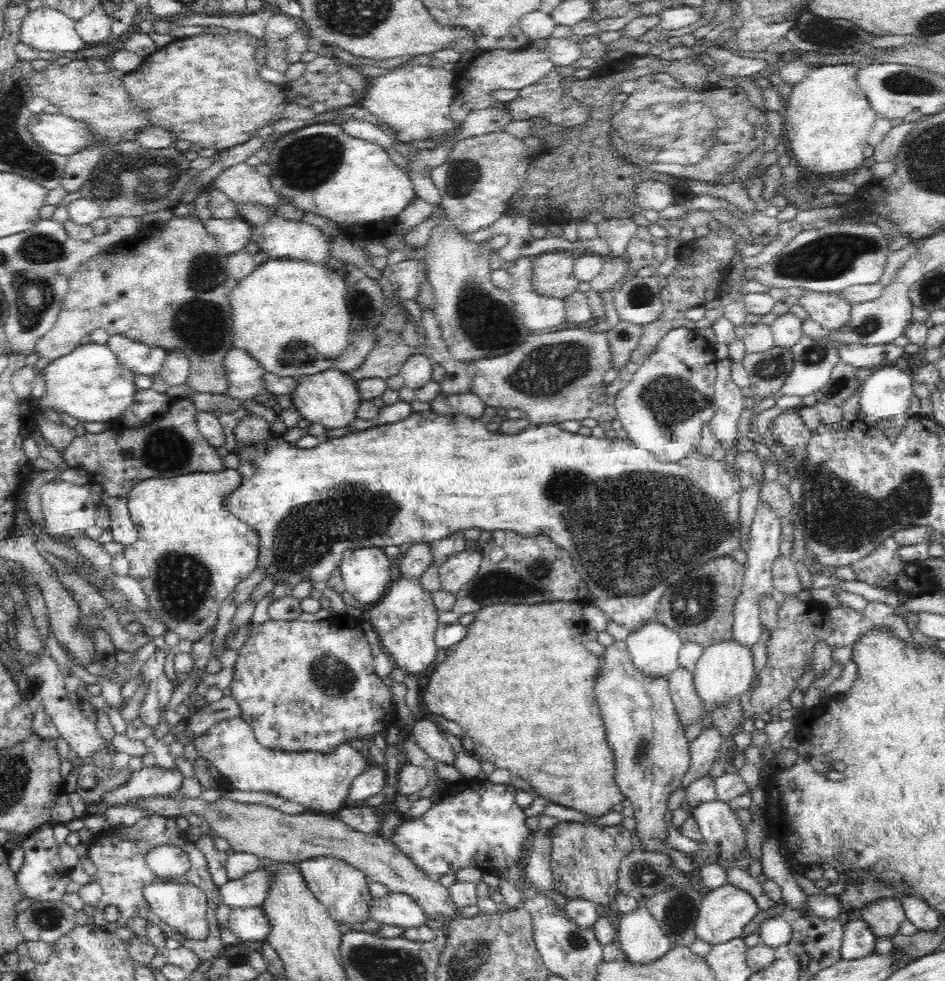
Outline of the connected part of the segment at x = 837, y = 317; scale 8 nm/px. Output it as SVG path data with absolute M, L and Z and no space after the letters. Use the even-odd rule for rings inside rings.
M808 291L797 299L810 318L829 331L844 328L850 320L852 304L846 297L834 293Z

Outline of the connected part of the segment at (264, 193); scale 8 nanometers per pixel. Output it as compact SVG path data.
M248 161L224 169L213 180L212 187L226 193L234 203L267 205L276 211L282 197L273 190L269 177L256 171Z

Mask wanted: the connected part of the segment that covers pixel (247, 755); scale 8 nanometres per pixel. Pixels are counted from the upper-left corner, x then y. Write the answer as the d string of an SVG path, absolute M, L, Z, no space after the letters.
M240 717L222 720L222 722L214 724L210 730L196 737L194 747L198 751L198 757L204 758L212 764L212 767L220 773L221 778L226 778L230 788L234 788L235 791L271 792L290 800L290 802L302 804L309 812L321 815L332 815L339 811L344 806L353 780L358 775L363 775L371 767L370 758L364 758L359 750L352 748L349 743L340 745L334 752L327 755L316 752L282 752L265 748L256 741L253 729Z

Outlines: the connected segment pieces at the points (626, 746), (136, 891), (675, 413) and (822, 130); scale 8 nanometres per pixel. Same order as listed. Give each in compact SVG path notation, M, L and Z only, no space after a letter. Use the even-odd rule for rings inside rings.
M619 633L615 641L608 647L605 648L603 652L603 657L601 658L601 663L599 664L600 674L598 674L599 682L596 687L596 699L599 702L600 713L602 716L602 721L604 722L604 727L607 735L607 742L613 751L613 756L615 757L615 781L620 787L620 790L624 793L625 798L631 800L632 810L634 814L634 820L636 821L636 836L634 837L635 843L639 844L640 850L644 852L656 852L663 853L670 850L670 846L666 844L666 838L668 836L669 827L672 825L665 820L665 812L668 810L668 798L670 794L674 792L681 784L682 777L689 772L689 766L691 764L691 755L690 755L690 743L682 732L682 725L680 725L680 718L676 715L676 710L674 703L672 701L670 692L669 692L669 682L667 677L658 677L654 679L650 676L644 675L642 671L636 668L636 665L632 662L631 656L627 651L627 645L623 639L621 633Z
M148 816L138 820L133 826L128 828L128 835L125 838L118 839L116 836L99 834L97 839L94 839L88 846L87 858L93 861L97 867L95 874L95 881L100 884L103 889L103 895L99 899L93 911L93 922L98 926L106 929L107 931L114 932L121 926L126 926L126 922L133 916L140 916L145 918L147 922L153 922L157 924L162 930L163 934L169 940L177 940L183 938L179 932L168 926L158 915L152 913L150 905L146 899L144 899L143 890L152 884L152 882L177 882L177 883L192 883L198 886L198 888L206 892L208 900L212 900L216 896L216 904L208 904L208 930L209 934L204 938L204 942L200 942L200 946L196 946L196 954L200 957L202 962L214 961L216 957L220 957L224 953L224 943L220 939L220 930L223 929L216 921L216 909L222 903L220 898L220 887L216 886L216 883L212 880L212 875L209 874L208 863L204 858L204 853L198 850L194 838L190 835L190 832L180 830L178 828L175 819L165 819L162 816ZM157 846L177 846L181 848L189 856L190 868L178 878L165 879L159 877L152 872L152 869L146 864L146 855L149 850L156 848ZM114 904L119 908L119 919L115 922L106 921L104 916L104 908Z
M681 326L667 332L648 352L637 368L630 384L618 391L613 403L618 418L626 430L628 439L636 448L644 449L657 462L678 463L688 458L702 440L704 423L710 422L715 412L715 382L718 376L716 346L712 345L694 329Z
M854 63L809 67L808 74L792 87L790 96L784 99L786 110L782 116L784 124L782 135L788 139L790 152L801 172L827 175L847 172L851 175L863 166L865 158L862 152L868 144L867 138L877 116L858 84L856 73L859 70L860 65Z

